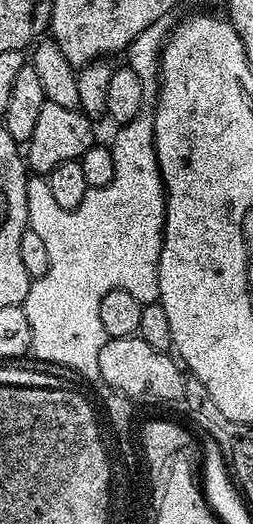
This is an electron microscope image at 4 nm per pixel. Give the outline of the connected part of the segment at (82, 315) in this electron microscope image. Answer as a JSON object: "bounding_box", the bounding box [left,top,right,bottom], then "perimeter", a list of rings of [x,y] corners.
{"bounding_box":[23,116,167,378],"perimeter":[[[138,116],[133,121],[124,123],[118,130],[121,131],[118,132],[117,139],[111,142],[115,176],[111,184],[90,188],[83,196],[83,204],[79,204],[79,208],[71,211],[59,208],[44,177],[33,176],[27,181],[28,229],[34,230],[39,235],[39,240],[43,240],[49,261],[49,271],[43,277],[30,281],[23,303],[27,324],[31,324],[33,333],[31,354],[34,359],[64,366],[74,375],[82,374],[85,378],[98,377],[97,360],[91,356],[91,350],[89,354],[89,345],[98,341],[97,305],[103,300],[103,296],[112,290],[126,290],[142,304],[156,303],[161,297],[157,261],[161,258],[167,195],[157,164],[153,123],[148,117]]]}

